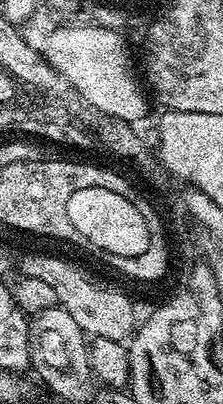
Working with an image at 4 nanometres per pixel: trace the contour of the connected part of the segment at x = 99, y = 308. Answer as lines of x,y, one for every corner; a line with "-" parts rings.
35,252
32,256
18,257
17,268
22,275
29,278
41,278
49,286
53,286
59,299
58,307
69,310
73,314
73,322
81,326
84,333
92,337
113,338
126,341
136,331
135,308
131,300
119,288
109,285
94,284
71,260
62,260
59,256
42,256

